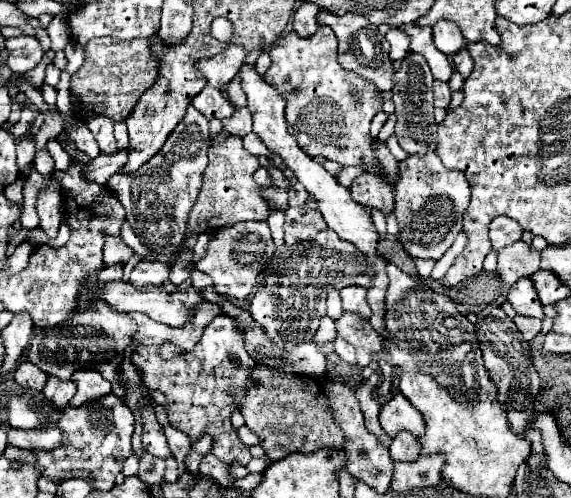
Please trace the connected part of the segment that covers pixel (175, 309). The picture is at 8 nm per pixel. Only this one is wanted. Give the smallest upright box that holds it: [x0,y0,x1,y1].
[87,281,203,327]

